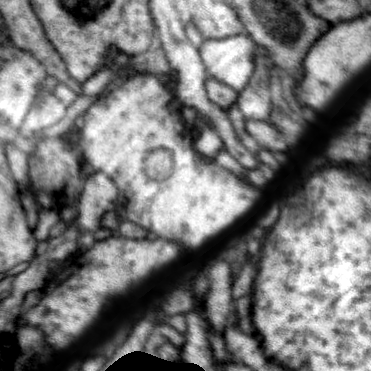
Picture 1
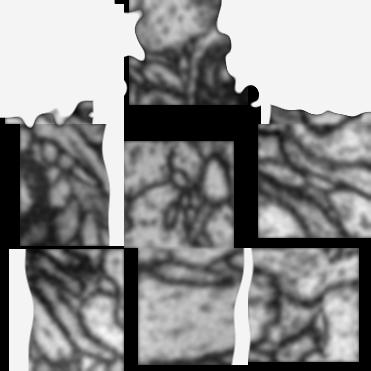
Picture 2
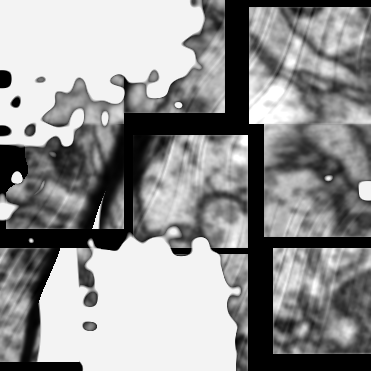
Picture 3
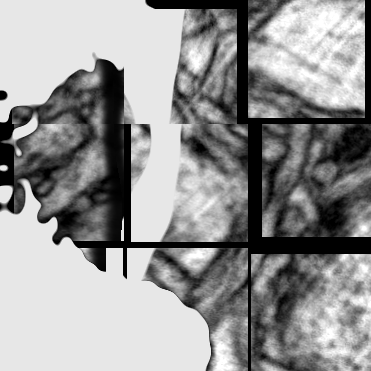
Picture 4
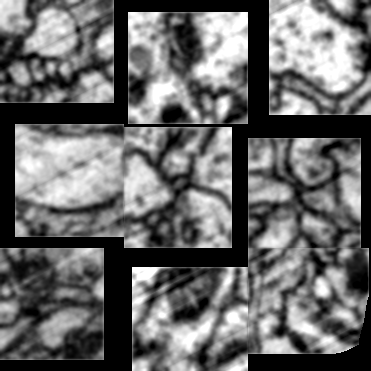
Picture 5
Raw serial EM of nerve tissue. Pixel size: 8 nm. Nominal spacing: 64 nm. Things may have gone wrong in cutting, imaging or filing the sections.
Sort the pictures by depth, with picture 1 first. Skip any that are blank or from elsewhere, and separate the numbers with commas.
1, 4, 3, 2, 5

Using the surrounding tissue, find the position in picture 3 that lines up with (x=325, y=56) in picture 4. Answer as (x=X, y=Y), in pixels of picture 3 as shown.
(x=63, y=103)

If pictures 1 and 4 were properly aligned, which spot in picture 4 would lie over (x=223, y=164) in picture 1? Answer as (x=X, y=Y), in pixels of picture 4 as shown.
(x=200, y=140)

